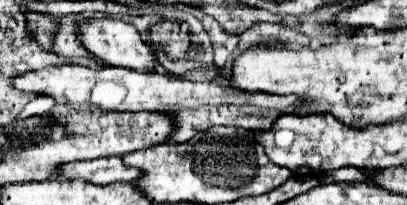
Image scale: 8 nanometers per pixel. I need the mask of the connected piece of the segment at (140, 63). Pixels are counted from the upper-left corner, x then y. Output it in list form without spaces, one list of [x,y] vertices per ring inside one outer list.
[[[101,18],[101,20],[89,20],[85,26],[81,26],[79,30],[79,38],[83,42],[83,46],[95,56],[99,58],[103,64],[107,66],[117,66],[117,68],[127,68],[133,72],[155,72],[155,64],[157,64],[157,54],[151,46],[147,46],[139,32],[135,30],[135,26],[121,22],[121,20],[113,20],[113,18]]]

